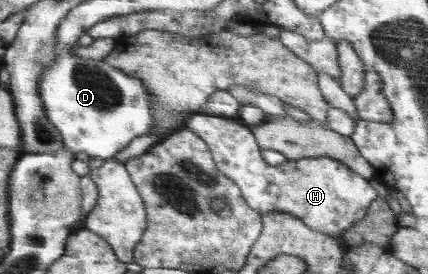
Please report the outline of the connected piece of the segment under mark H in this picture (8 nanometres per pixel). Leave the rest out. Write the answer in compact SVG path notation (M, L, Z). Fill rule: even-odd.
M195 112L183 127L205 139L218 170L237 183L250 207L263 217L267 212L296 215L312 230L342 241L343 252L348 249L343 244L343 234L365 217L369 206L378 198L368 179L327 156L287 159L285 164L270 166L249 127L239 120Z

